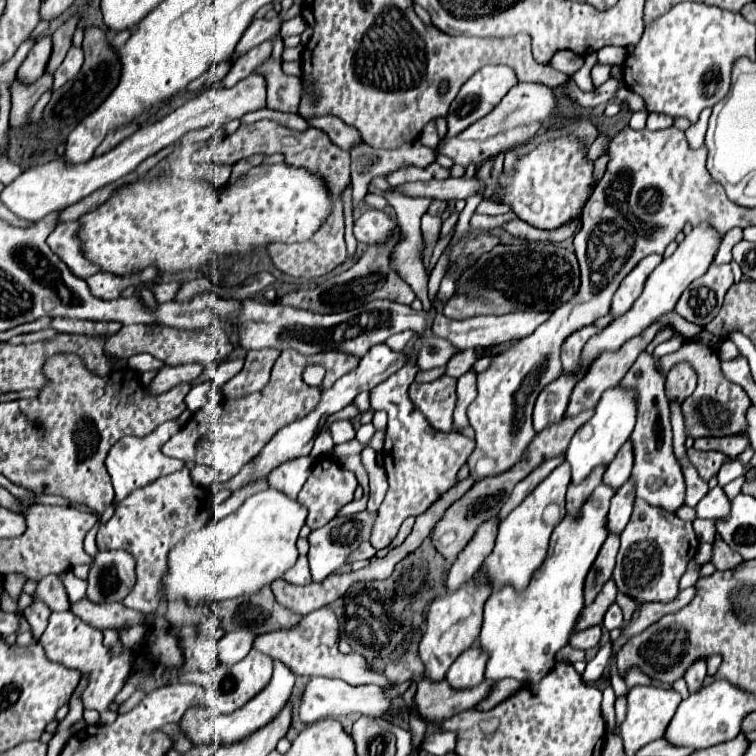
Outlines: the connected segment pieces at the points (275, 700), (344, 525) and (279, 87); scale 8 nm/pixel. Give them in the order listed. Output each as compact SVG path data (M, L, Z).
M275 661L275 669L273 669L273 677L269 681L269 685L257 693L249 703L245 703L245 707L239 707L237 711L229 713L229 715L217 715L207 707L191 707L181 721L181 729L185 731L185 735L189 737L189 741L193 745L231 745L231 743L239 743L241 739L247 739L247 735L259 731L261 727L269 725L279 713L281 709L287 705L291 689L295 683L295 675L279 661Z
M365 509L365 511L355 513L355 515L349 515L349 517L335 517L327 525L323 525L321 529L311 531L307 557L309 557L309 567L311 567L313 581L323 581L327 575L331 575L333 571L337 571L339 567L343 567L345 561L349 559L349 555L363 541L369 541L369 535L371 535L371 529L373 529L375 519L377 519L377 513L371 513L371 511Z
M271 57L257 71L267 79L267 107L275 111L297 113L301 99L301 79L285 75L281 71L281 63L273 61Z

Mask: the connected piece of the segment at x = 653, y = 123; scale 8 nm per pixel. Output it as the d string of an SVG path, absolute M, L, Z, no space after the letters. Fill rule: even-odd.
M649 113L647 129L665 129L665 127L671 127L671 123L673 123L673 117L657 115L657 113Z

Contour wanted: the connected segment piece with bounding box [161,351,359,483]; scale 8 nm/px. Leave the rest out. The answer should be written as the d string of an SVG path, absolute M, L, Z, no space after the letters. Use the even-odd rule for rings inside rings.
M283 351L273 365L271 381L267 383L267 387L263 387L259 393L245 395L243 399L225 399L215 411L199 409L197 413L193 413L191 421L187 421L181 431L163 445L161 451L167 457L213 467L216 478L219 476L217 483L226 482L237 475L241 467L251 461L281 427L309 415L309 411L313 411L313 407L319 403L323 389L329 389L339 377L355 369L357 363L359 359L355 355L345 355L341 351L325 351L311 357L305 357L297 351ZM309 365L325 367L327 375L323 379L323 389L311 387L303 381L303 371ZM201 437L205 437L205 443L203 447L197 447L197 441Z

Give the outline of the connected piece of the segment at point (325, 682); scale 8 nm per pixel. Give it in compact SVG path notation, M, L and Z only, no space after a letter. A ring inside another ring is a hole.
M309 679L305 685L305 691L301 695L301 705L299 705L299 717L303 723L315 723L325 717L339 717L339 715L349 715L349 713L361 713L361 715L379 715L387 717L387 707L389 701L383 697L381 687L373 685L363 685L363 687L349 687L349 683L341 683L341 679Z

